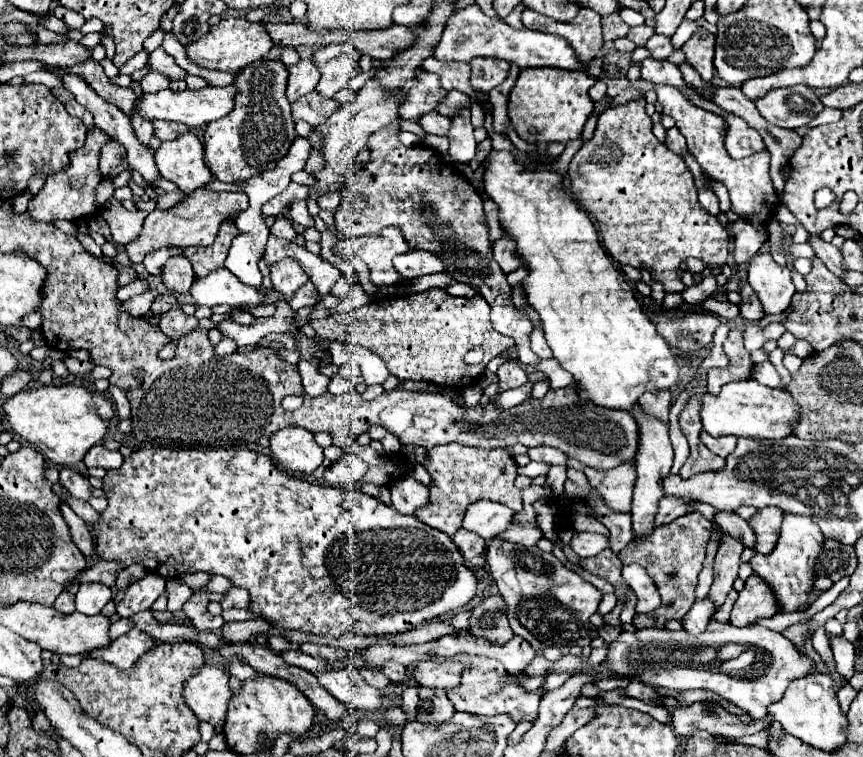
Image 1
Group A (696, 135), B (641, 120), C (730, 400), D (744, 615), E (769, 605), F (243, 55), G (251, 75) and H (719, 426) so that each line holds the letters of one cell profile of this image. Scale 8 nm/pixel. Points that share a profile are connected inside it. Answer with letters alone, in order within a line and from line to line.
A
B
C H
D E
F
G

